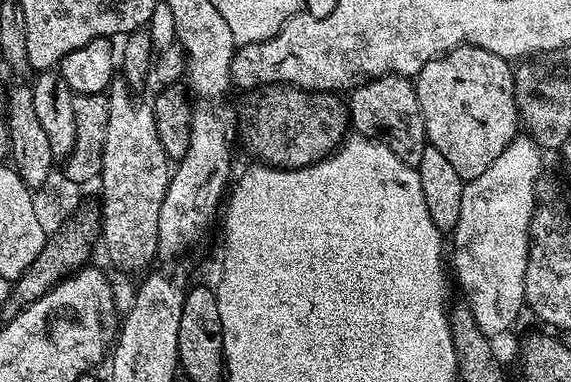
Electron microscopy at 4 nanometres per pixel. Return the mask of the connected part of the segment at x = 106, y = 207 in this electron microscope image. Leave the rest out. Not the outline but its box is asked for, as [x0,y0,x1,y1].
[98,79,173,273]

